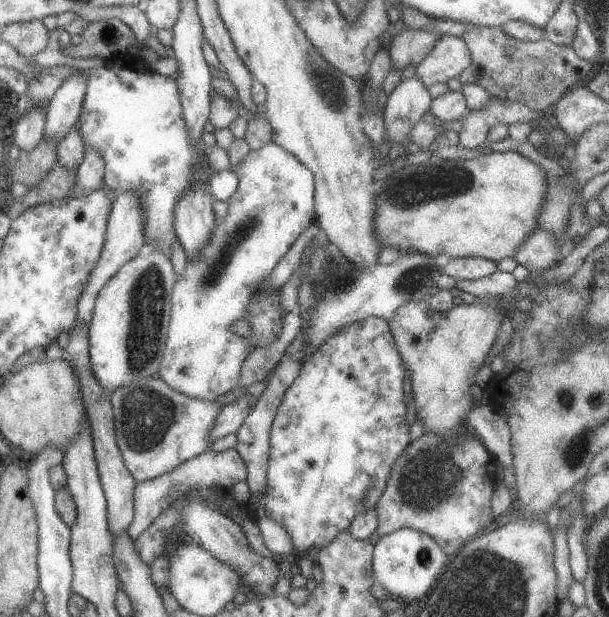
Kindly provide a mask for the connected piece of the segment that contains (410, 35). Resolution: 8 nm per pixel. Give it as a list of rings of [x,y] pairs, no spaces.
[[[430,19],[434,25],[433,30],[412,30],[402,29],[390,42],[387,53],[389,56],[390,68],[402,70],[406,67],[415,67],[430,52],[434,43],[444,35],[456,34],[454,22],[442,19]]]

